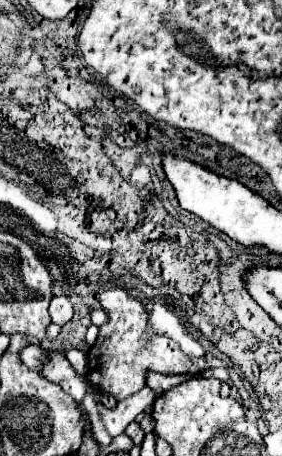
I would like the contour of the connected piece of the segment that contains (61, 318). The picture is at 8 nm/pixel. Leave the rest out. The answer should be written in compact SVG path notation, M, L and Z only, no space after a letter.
M54 297L50 301L50 317L52 317L52 323L58 323L58 325L64 325L66 321L72 319L72 303L66 299L66 297Z

